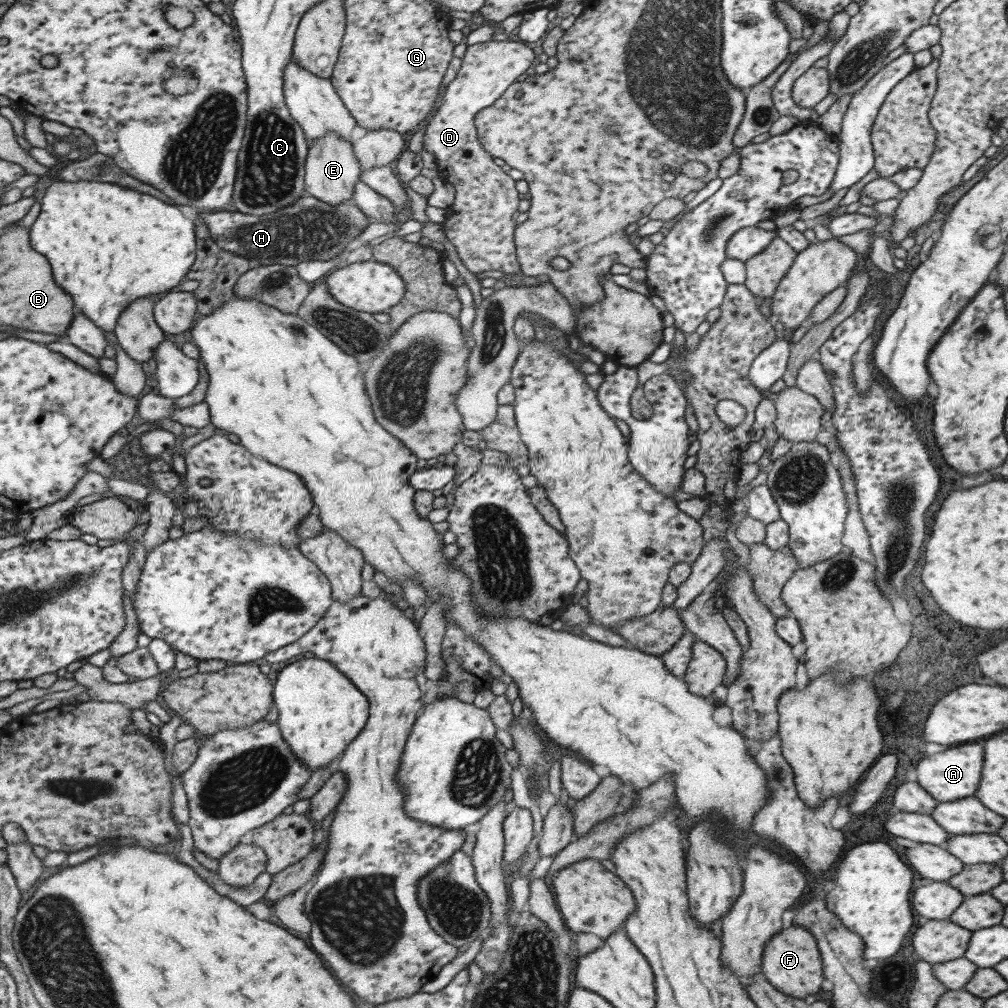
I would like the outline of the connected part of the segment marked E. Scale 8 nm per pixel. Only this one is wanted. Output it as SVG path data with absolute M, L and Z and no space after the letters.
M327 131L325 135L307 143L305 163L303 163L305 194L329 205L337 205L337 203L343 203L343 201L352 202L353 187L359 181L360 172L351 144L350 141L341 139L339 135L335 134L335 131Z

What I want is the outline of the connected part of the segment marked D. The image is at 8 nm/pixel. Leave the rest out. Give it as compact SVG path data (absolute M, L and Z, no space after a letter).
M491 39L467 46L460 59L459 72L443 90L443 99L422 132L422 146L435 156L437 175L455 190L440 228L455 248L461 264L474 275L489 270L509 275L521 271L513 242L516 224L511 222L520 201L515 183L483 149L473 120L477 112L493 104L518 76L525 73L533 58L531 48L521 40Z

